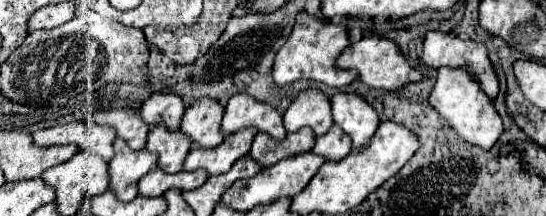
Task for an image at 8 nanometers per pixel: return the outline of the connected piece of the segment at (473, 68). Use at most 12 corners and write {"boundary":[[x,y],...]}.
{"boundary":[[430,31],[422,61],[428,67],[464,67],[490,99],[498,77],[486,45]]}

